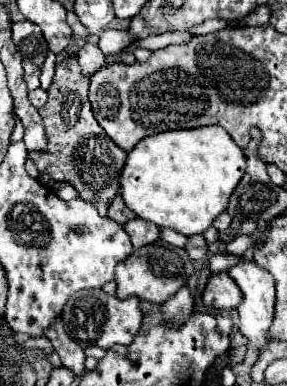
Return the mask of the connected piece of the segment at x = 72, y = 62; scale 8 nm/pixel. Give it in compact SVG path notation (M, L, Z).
M60 58L56 66L54 82L48 88L48 102L38 110L44 120L48 148L44 152L28 152L28 158L42 174L48 174L52 180L72 184L84 202L94 204L100 216L106 216L106 190L108 184L118 184L120 172L124 170L126 152L118 148L96 122L88 102L90 78L80 72L76 58Z

